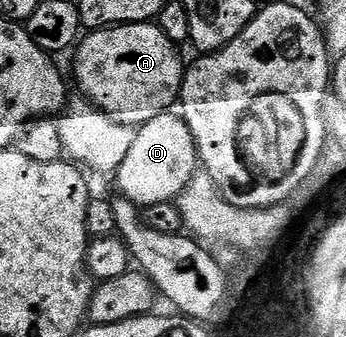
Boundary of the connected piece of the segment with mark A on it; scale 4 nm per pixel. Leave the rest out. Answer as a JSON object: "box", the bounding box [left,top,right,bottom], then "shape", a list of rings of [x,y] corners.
{"box":[74,21,185,128],"shape":[[[154,21],[92,30],[78,43],[74,51],[75,82],[79,85],[80,92],[91,101],[88,103],[94,109],[103,111],[114,122],[123,126],[138,128],[149,120],[168,113],[178,103],[179,90],[183,87],[185,62],[179,59],[175,50],[178,50],[176,43],[171,42],[169,36],[165,36],[165,32],[161,32],[161,28]]]}

